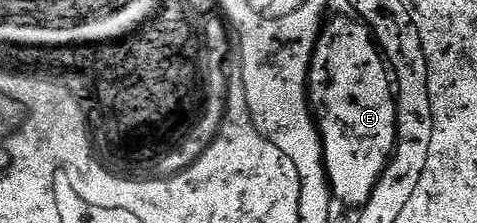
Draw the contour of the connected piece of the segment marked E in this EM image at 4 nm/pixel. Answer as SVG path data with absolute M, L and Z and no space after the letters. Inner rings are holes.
M336 21L335 25L332 25L327 31L327 35L323 37L323 41L315 44L315 50L311 56L311 69L307 73L307 100L311 106L315 126L319 128L319 137L323 140L323 168L327 171L327 183L331 187L332 198L338 204L340 201L343 205L356 205L356 207L366 205L369 198L374 195L375 187L379 184L381 175L392 159L397 140L397 93L393 88L393 77L389 72L388 62L372 34L370 25L359 28L347 21Z

